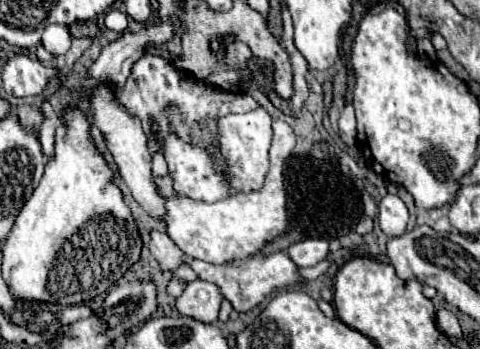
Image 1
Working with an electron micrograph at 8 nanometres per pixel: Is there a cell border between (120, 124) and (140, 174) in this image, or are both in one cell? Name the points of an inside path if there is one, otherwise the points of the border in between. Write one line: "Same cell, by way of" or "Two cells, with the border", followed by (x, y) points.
Same cell, by way of (132, 150)

